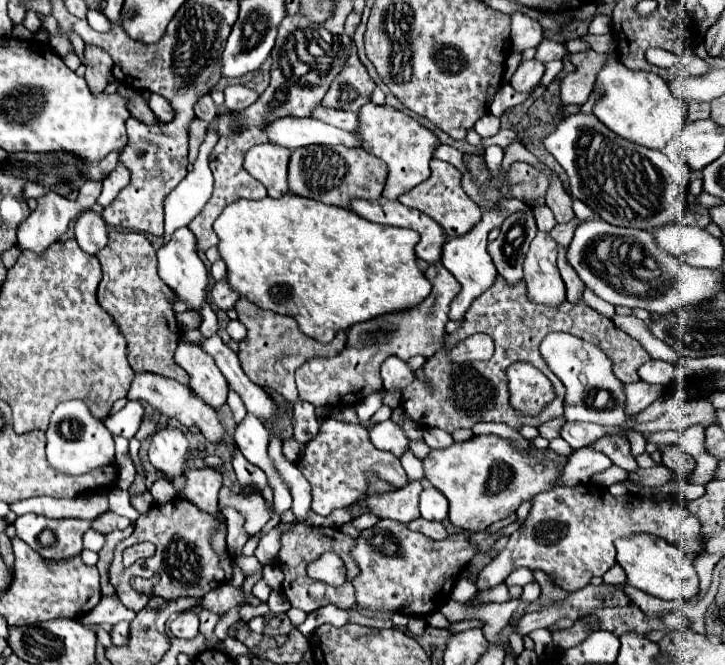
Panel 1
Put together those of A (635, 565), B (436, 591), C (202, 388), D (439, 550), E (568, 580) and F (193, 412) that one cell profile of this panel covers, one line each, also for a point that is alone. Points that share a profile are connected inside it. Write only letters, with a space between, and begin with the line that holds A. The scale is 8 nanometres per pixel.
A
B D
C
E
F

